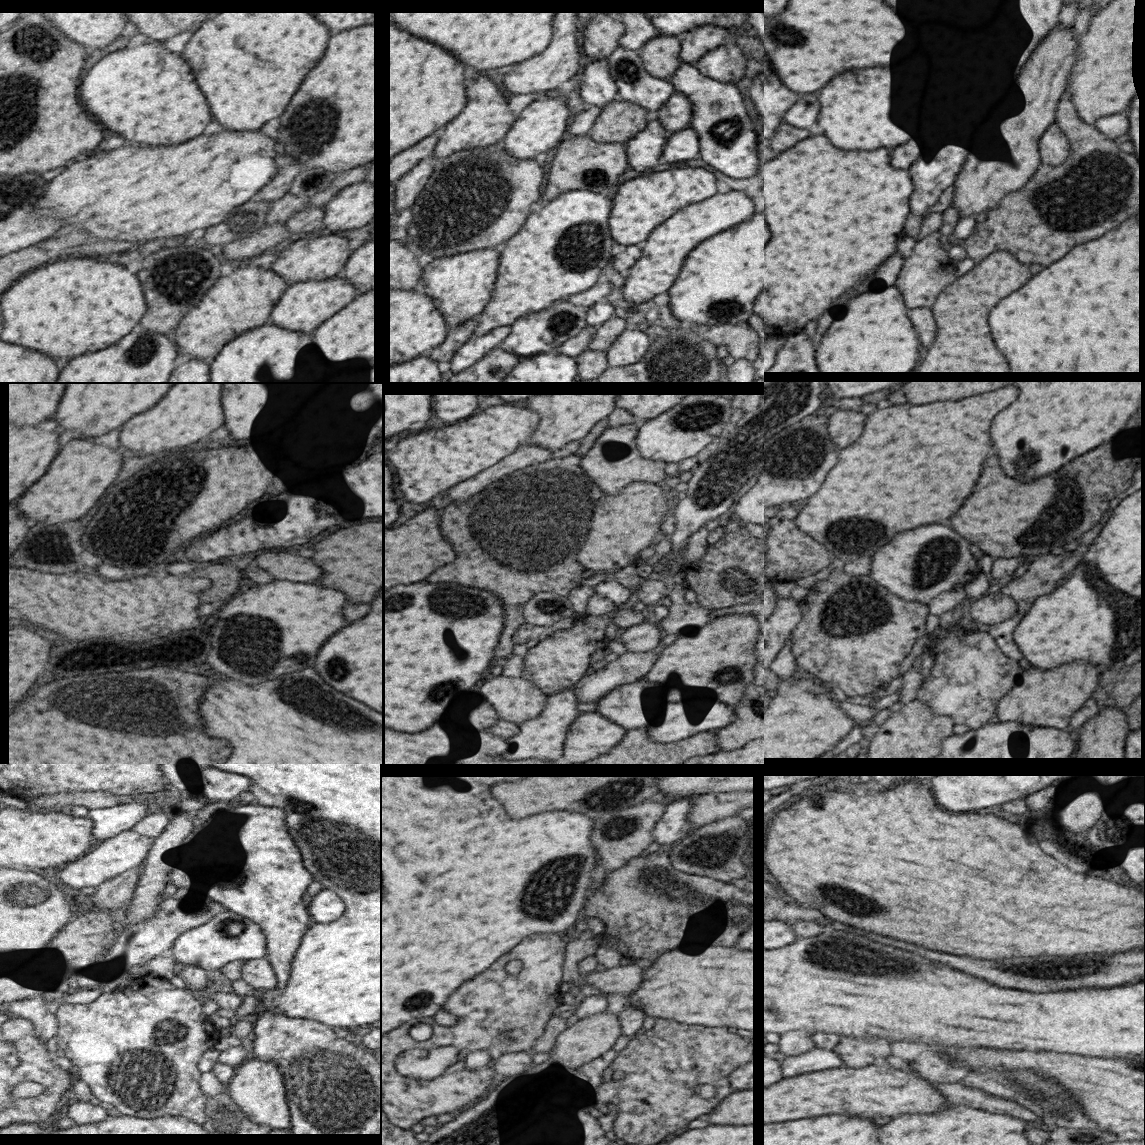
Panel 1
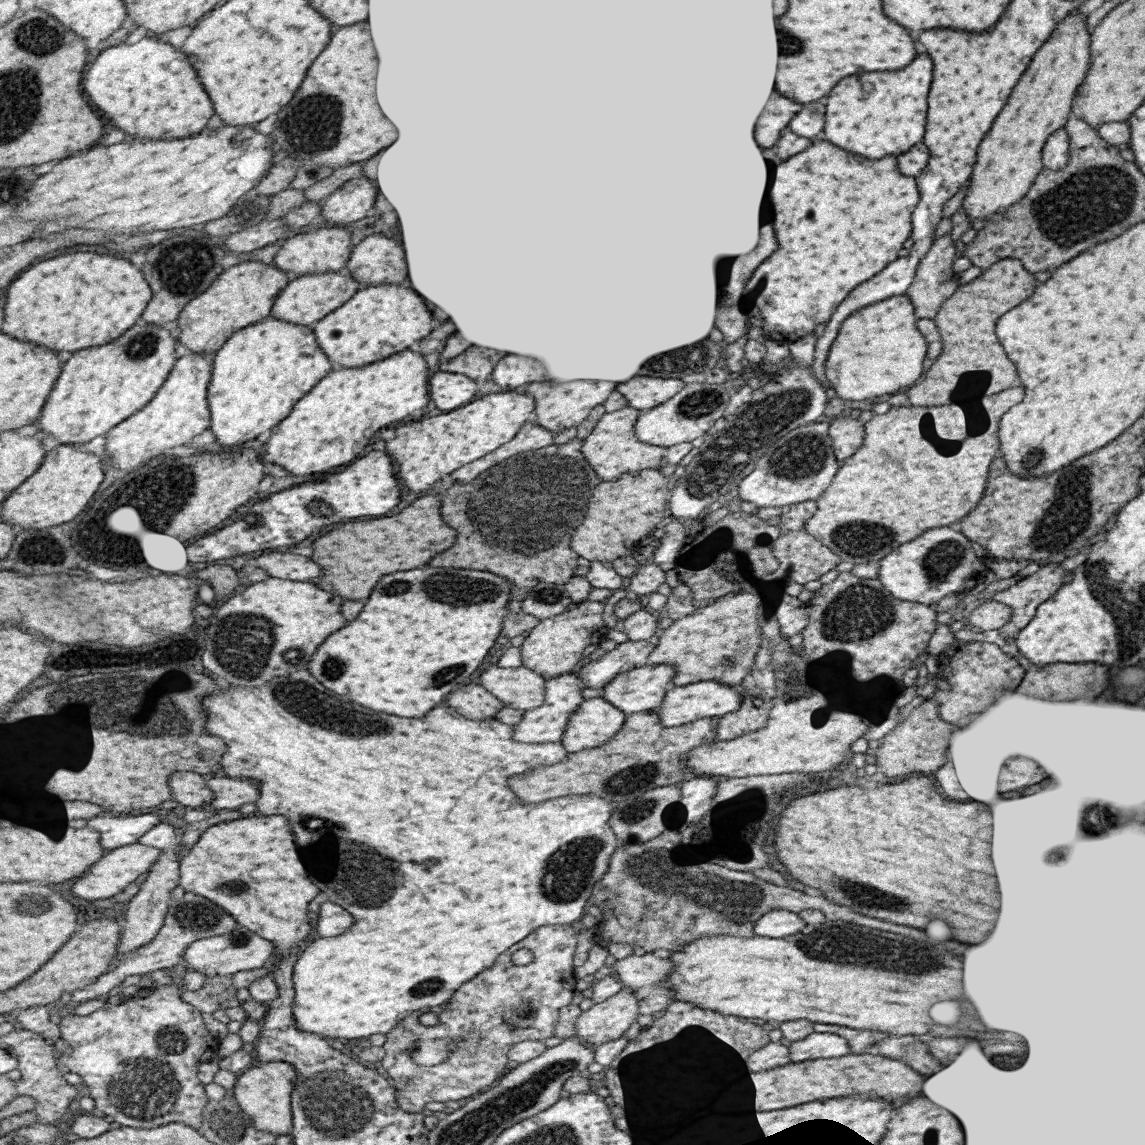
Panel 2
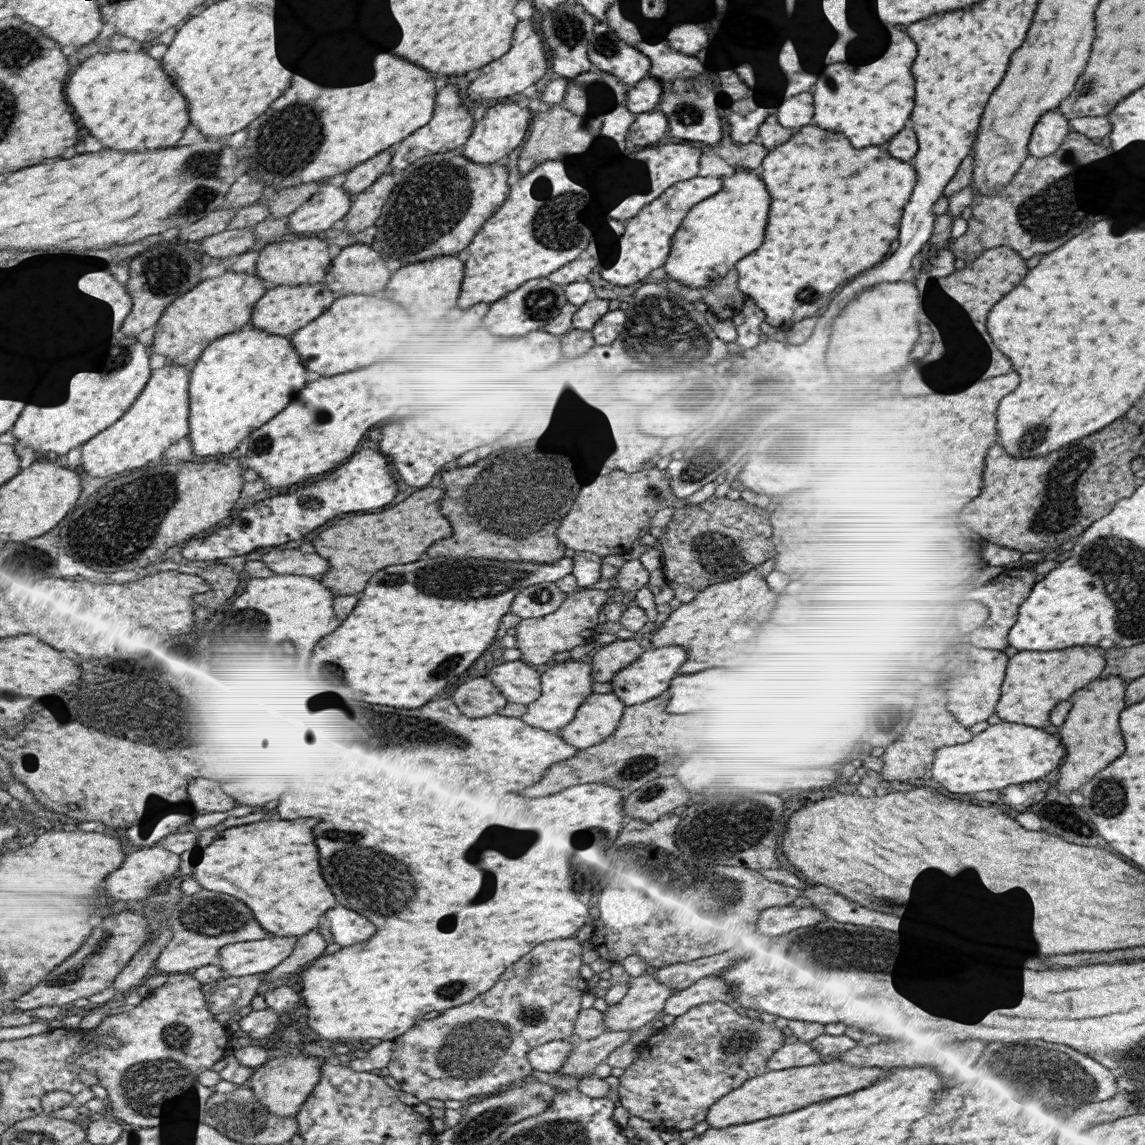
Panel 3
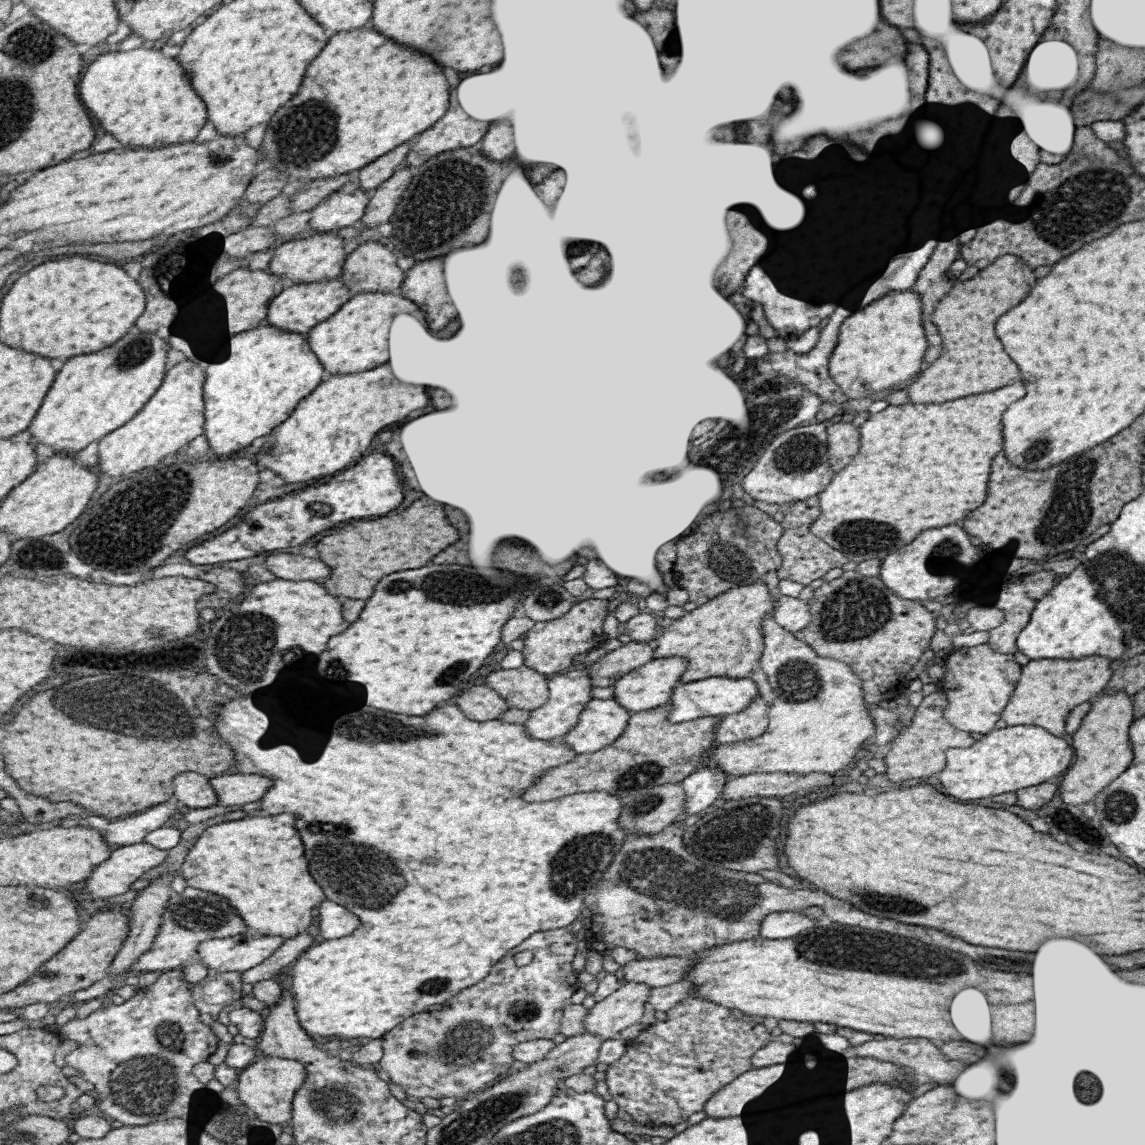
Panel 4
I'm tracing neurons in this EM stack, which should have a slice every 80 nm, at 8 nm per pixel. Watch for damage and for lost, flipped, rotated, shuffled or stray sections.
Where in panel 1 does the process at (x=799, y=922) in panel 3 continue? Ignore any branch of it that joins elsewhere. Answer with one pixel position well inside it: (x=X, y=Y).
(x=768, y=935)

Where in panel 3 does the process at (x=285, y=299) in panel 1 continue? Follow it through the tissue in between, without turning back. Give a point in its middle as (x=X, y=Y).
(x=283, y=310)

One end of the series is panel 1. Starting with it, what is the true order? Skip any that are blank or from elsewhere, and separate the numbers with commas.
1, 2, 4, 3

